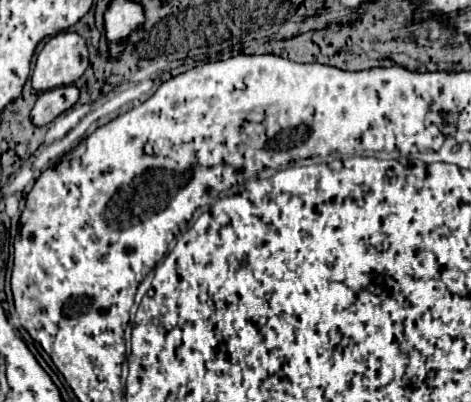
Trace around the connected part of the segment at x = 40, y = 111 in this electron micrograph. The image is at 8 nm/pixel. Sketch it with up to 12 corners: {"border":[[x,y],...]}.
{"border":[[60,86],[38,96],[32,124],[46,126],[80,98],[76,86]]}

